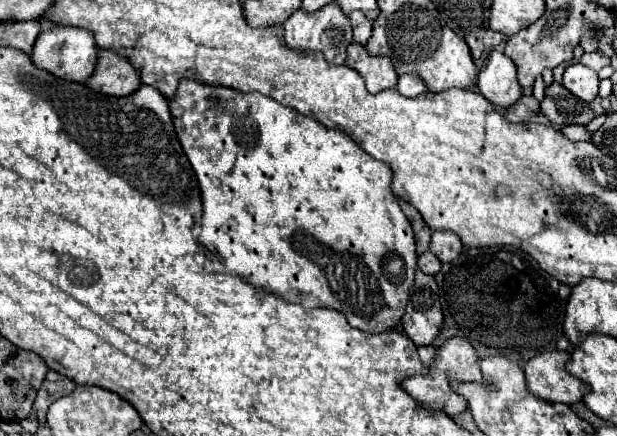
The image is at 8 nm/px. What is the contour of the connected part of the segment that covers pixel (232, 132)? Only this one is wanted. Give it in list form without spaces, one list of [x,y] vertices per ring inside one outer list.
[[[180,80],[180,86],[170,98],[170,114],[174,122],[174,130],[178,134],[178,140],[182,144],[184,154],[188,156],[194,174],[198,178],[198,186],[202,192],[202,232],[200,232],[200,244],[216,254],[224,264],[228,272],[234,272],[242,276],[246,282],[252,282],[256,286],[262,286],[270,290],[276,296],[282,296],[284,300],[296,302],[304,306],[306,310],[312,308],[334,308],[342,312],[350,326],[360,328],[364,332],[384,332],[394,328],[406,308],[408,292],[414,284],[414,272],[416,272],[416,250],[414,250],[414,234],[412,226],[402,214],[402,208],[398,206],[396,196],[392,194],[390,182],[392,182],[392,170],[386,162],[380,162],[366,154],[348,134],[328,128],[320,124],[318,120],[310,116],[302,116],[290,106],[278,104],[276,100],[260,94],[260,92],[240,92],[226,86],[212,86],[212,84],[200,84],[194,80]]]

